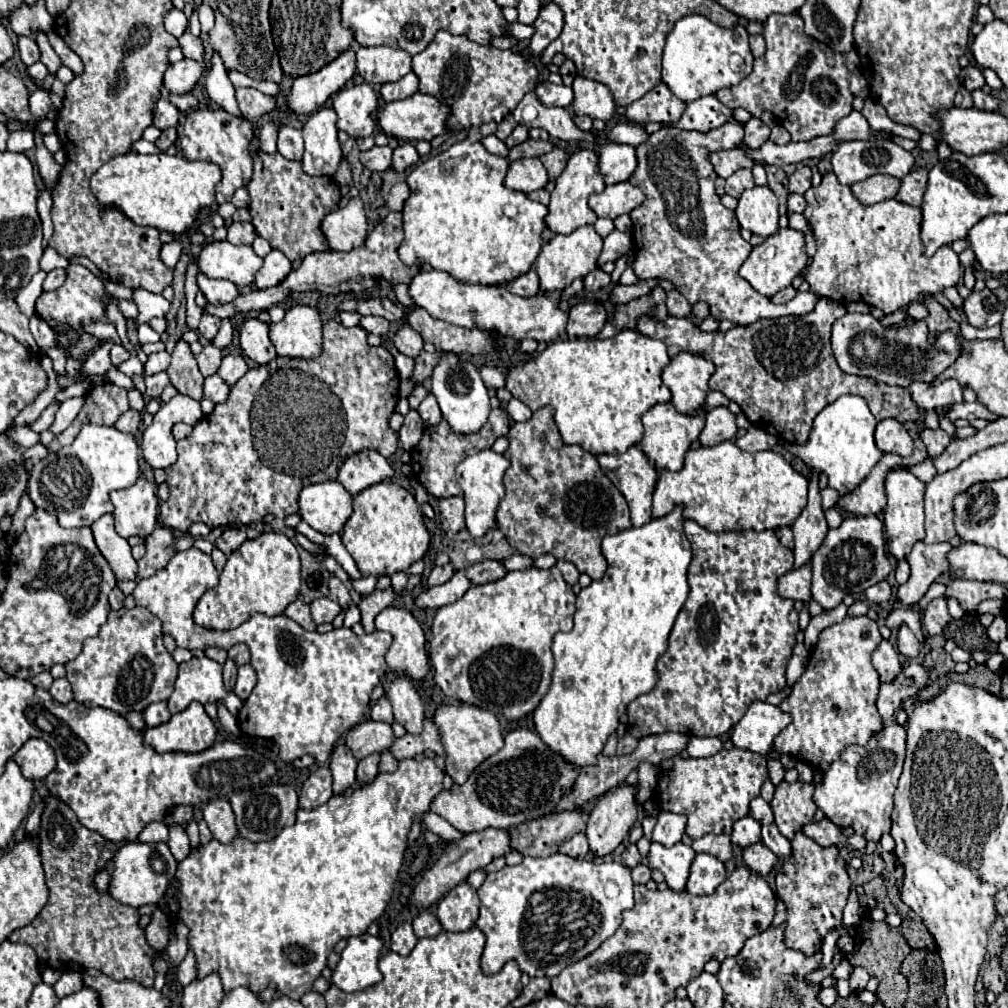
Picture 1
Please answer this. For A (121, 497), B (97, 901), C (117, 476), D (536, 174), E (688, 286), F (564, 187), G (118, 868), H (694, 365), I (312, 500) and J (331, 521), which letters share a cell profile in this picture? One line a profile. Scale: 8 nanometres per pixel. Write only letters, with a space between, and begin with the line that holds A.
A
B
C
D
E
F
G
H
I J

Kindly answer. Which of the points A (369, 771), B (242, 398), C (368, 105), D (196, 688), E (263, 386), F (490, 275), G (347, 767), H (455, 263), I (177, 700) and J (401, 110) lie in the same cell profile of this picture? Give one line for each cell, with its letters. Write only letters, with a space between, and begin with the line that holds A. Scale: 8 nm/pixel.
A
B E
C
D I
F H
G
J

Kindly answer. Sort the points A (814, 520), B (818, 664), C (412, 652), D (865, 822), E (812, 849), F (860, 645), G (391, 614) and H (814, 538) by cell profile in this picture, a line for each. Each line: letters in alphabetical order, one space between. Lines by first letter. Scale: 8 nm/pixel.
A H
B F
C G
D
E

